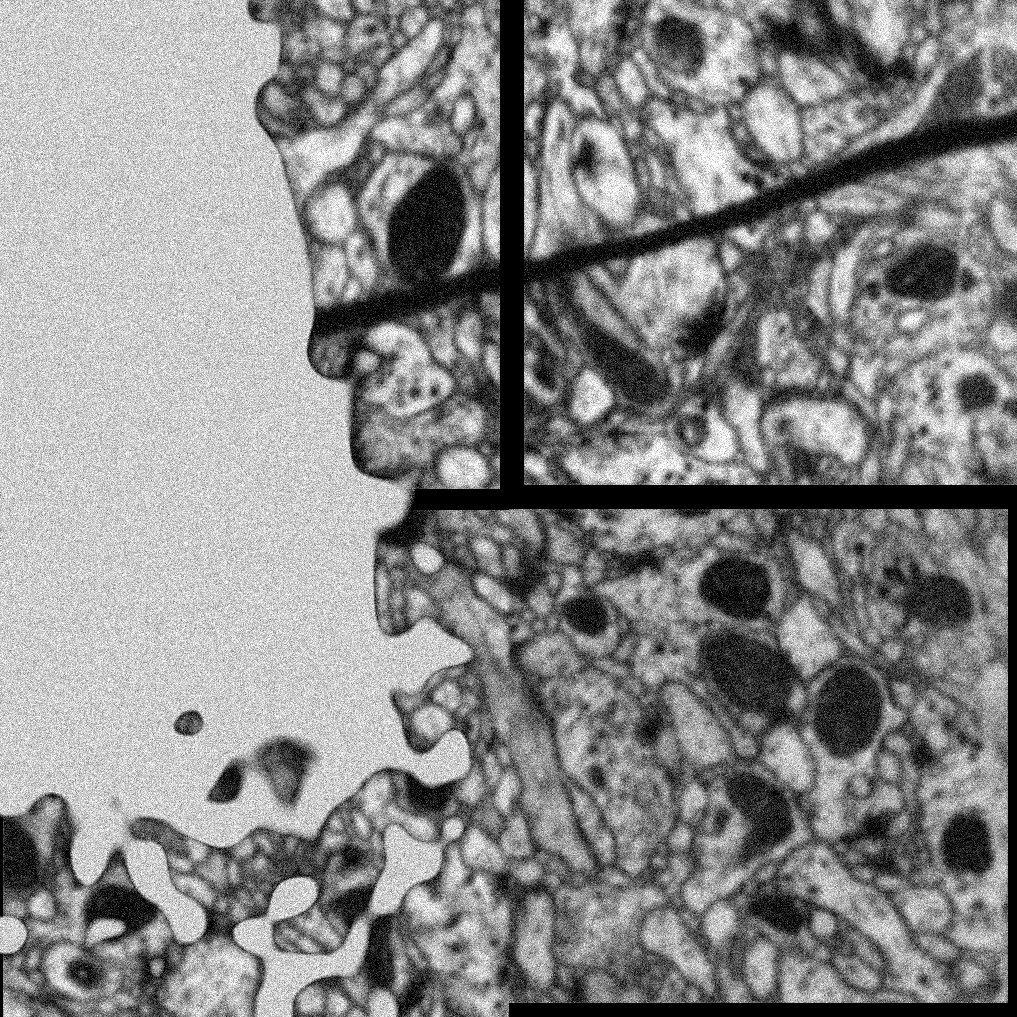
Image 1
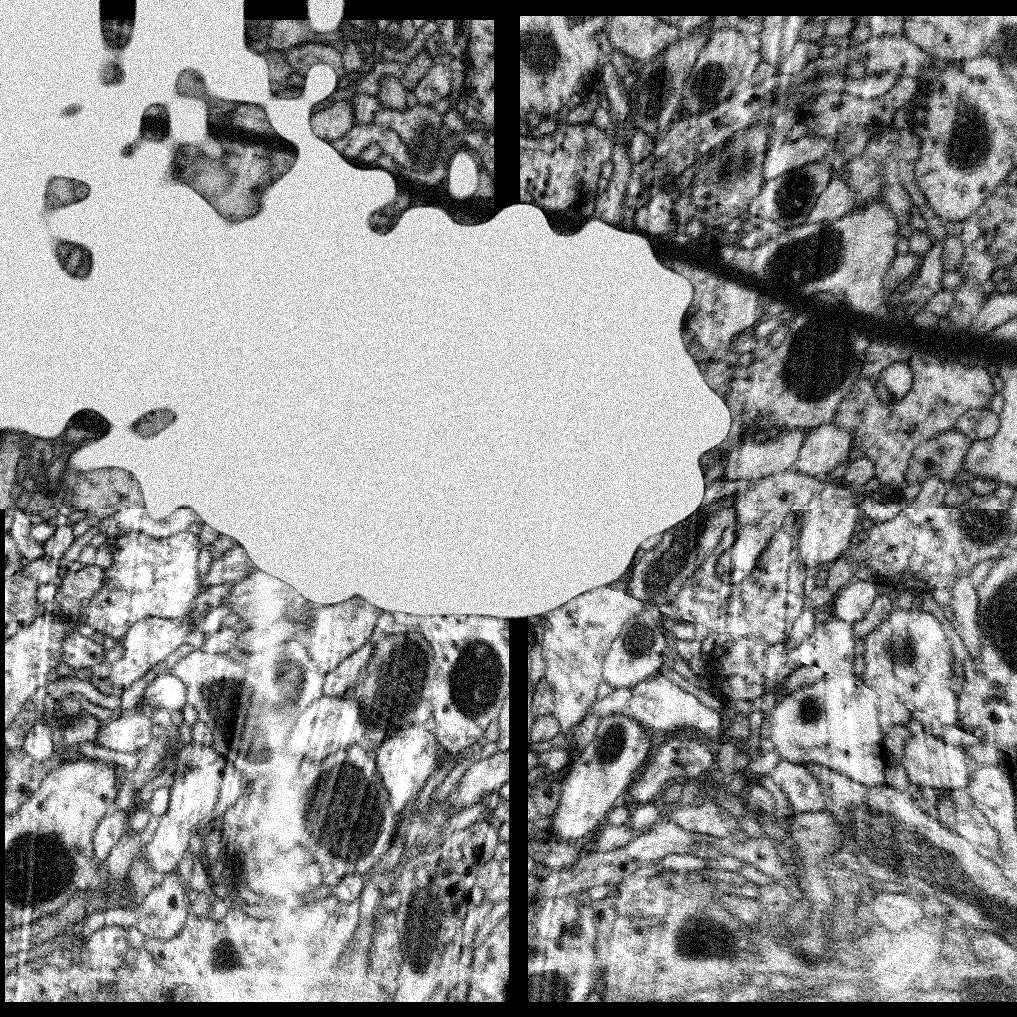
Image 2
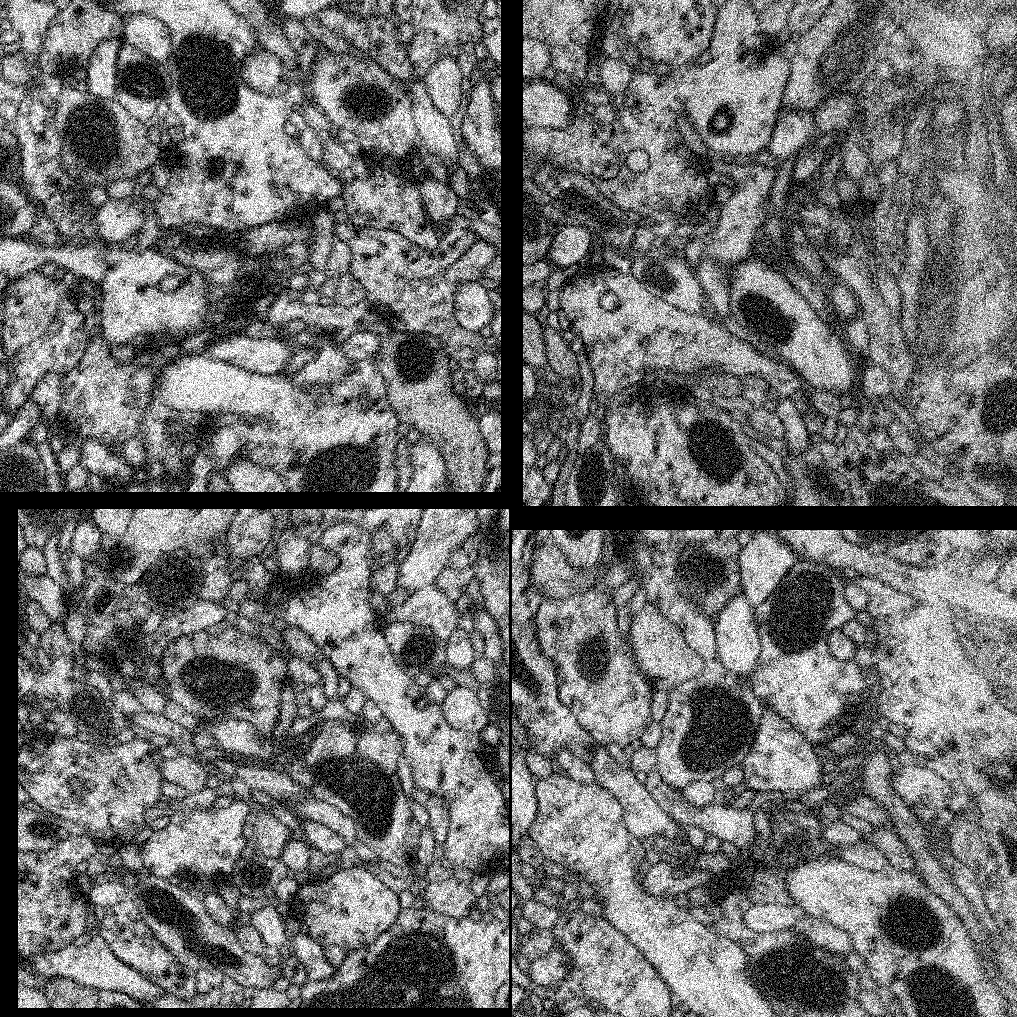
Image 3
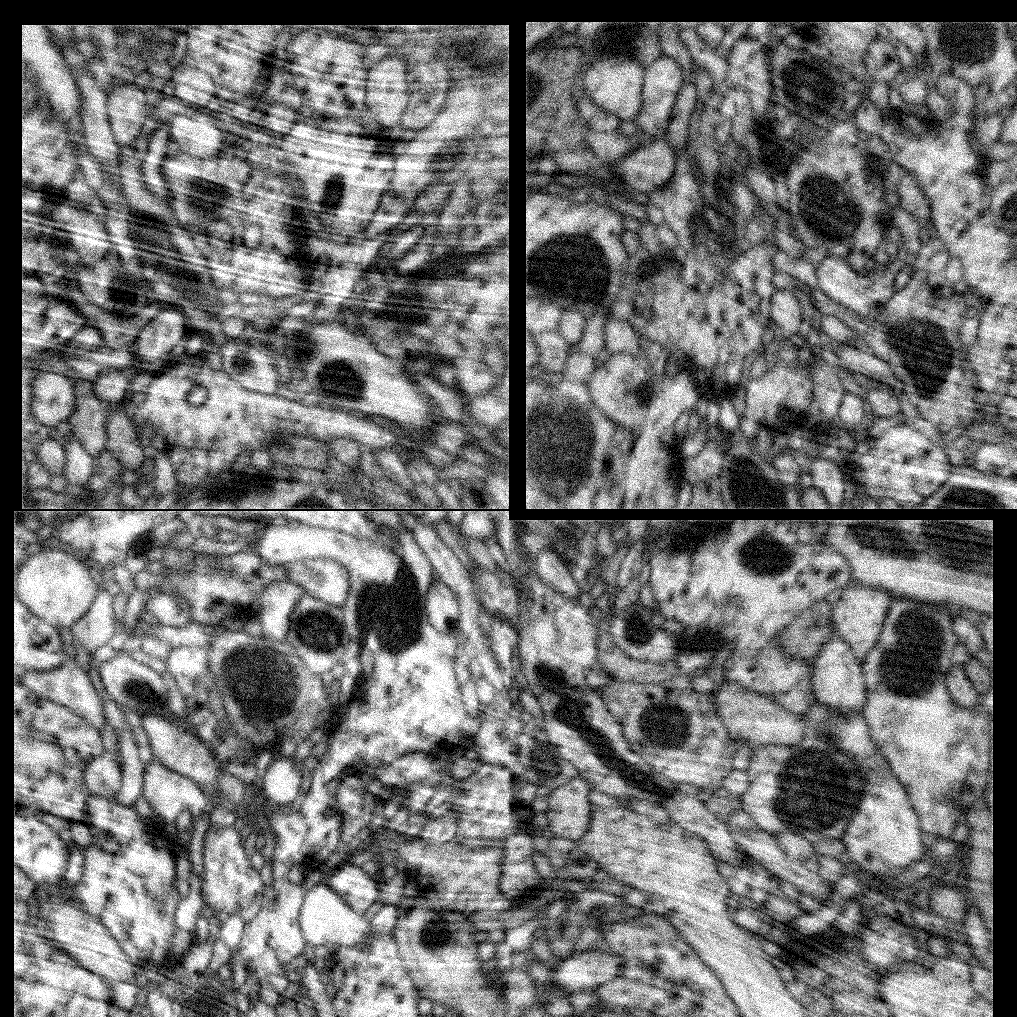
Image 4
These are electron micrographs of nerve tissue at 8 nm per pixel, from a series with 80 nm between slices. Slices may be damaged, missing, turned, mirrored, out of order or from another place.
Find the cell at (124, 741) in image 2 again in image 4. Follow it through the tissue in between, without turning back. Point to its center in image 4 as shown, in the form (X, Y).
(757, 843)

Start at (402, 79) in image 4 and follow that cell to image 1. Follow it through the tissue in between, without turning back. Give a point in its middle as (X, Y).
(773, 126)

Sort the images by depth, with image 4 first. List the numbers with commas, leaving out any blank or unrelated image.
4, 3, 2, 1

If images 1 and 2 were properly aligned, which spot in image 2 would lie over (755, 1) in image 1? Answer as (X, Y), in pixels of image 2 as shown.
(984, 726)

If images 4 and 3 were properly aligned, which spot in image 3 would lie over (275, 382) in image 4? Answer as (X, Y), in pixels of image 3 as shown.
(687, 298)

